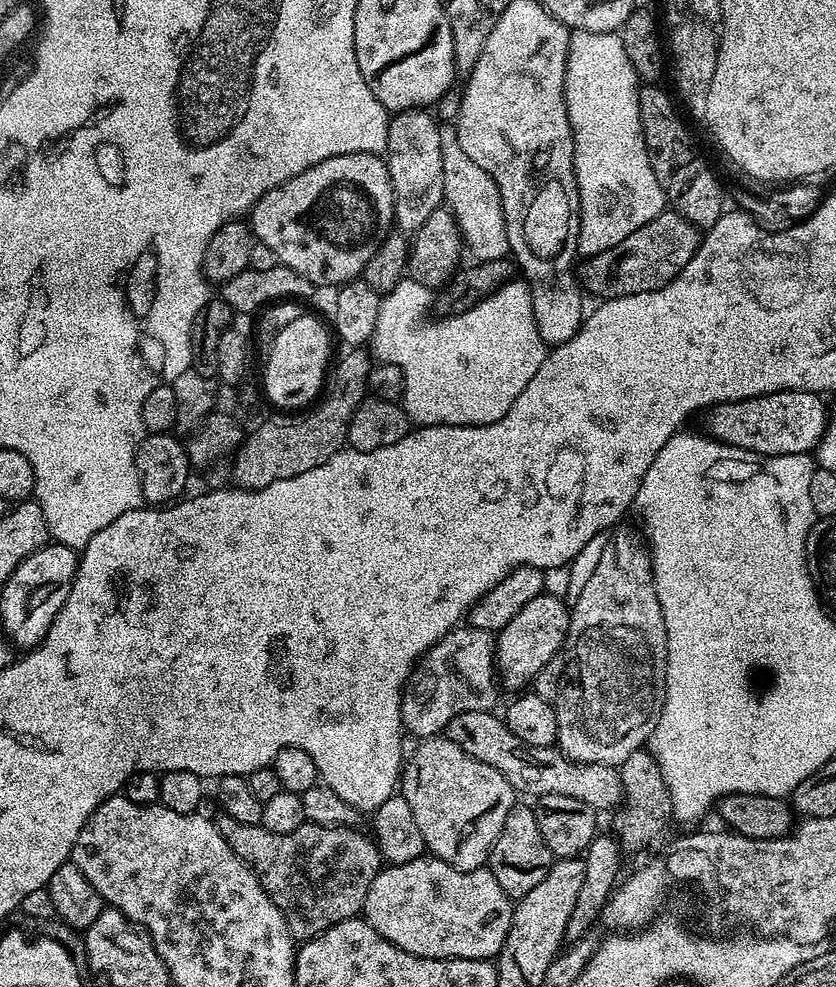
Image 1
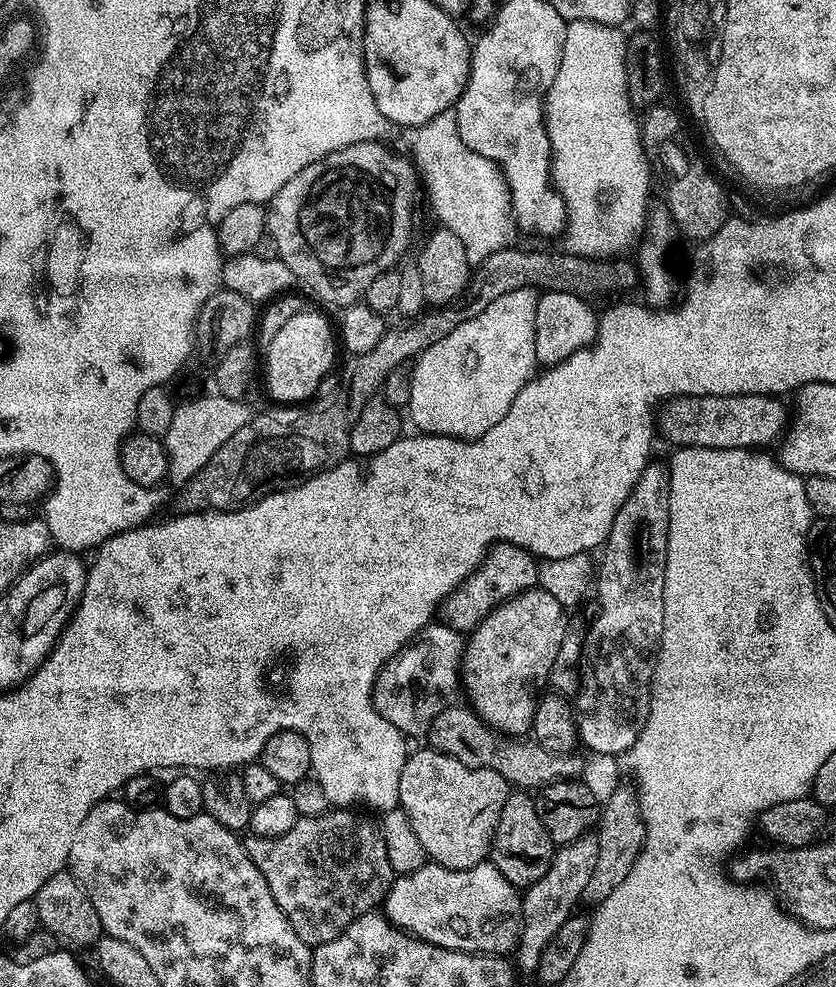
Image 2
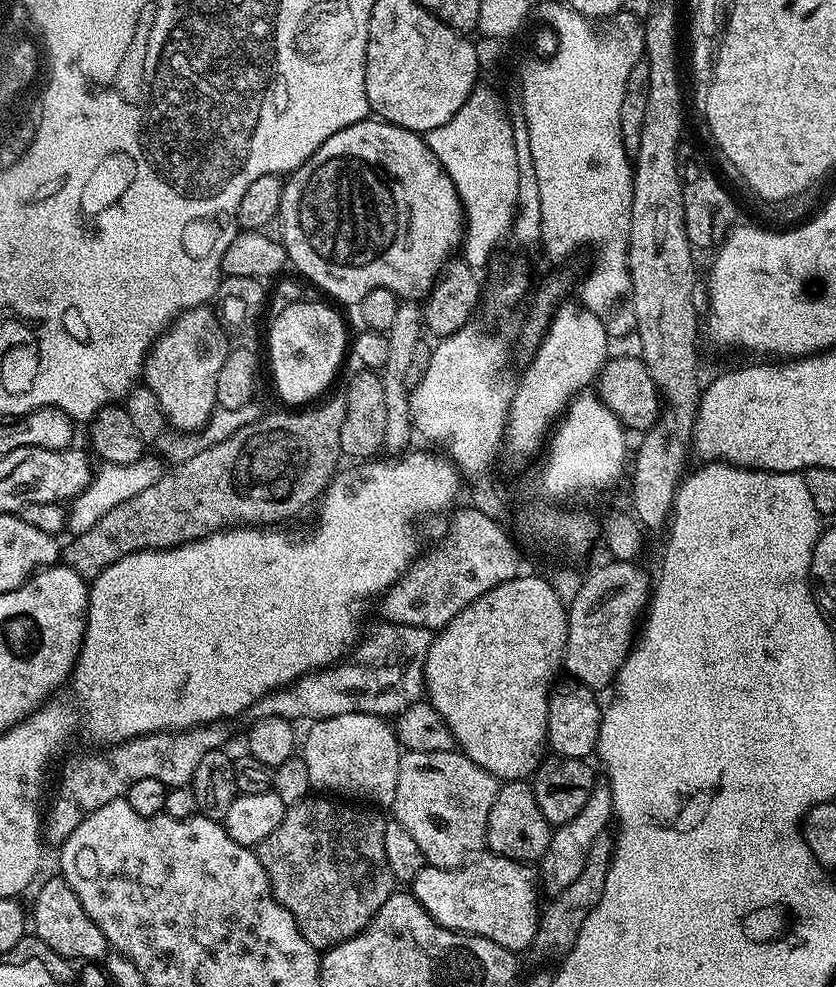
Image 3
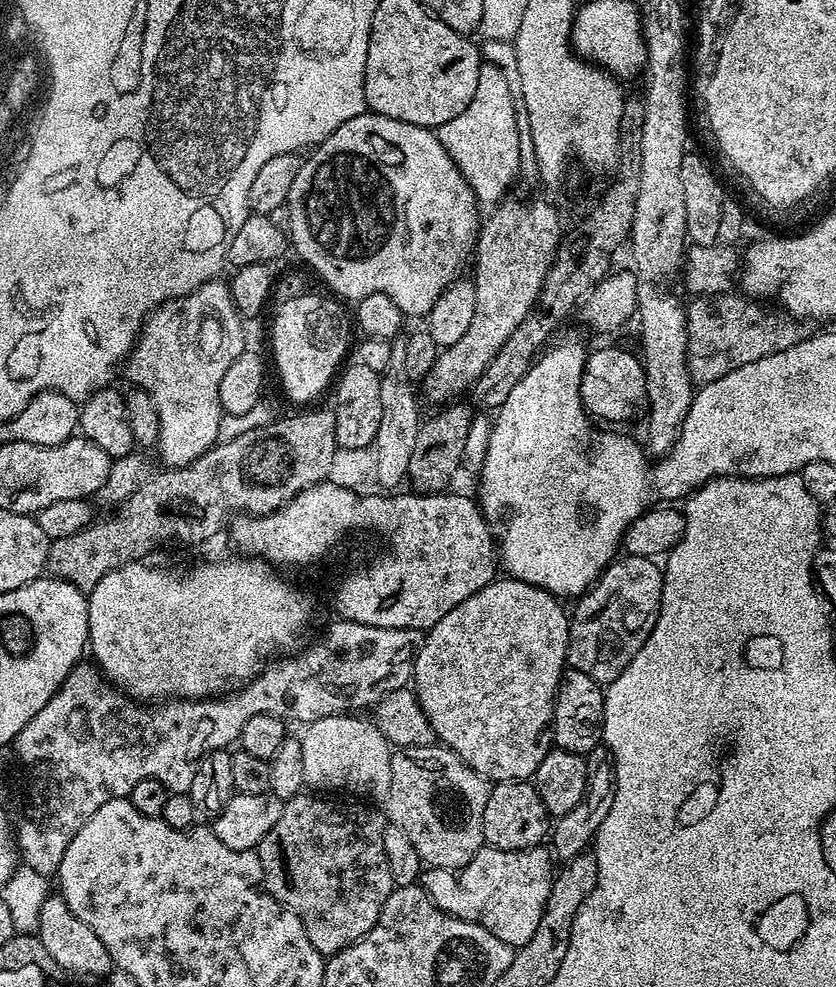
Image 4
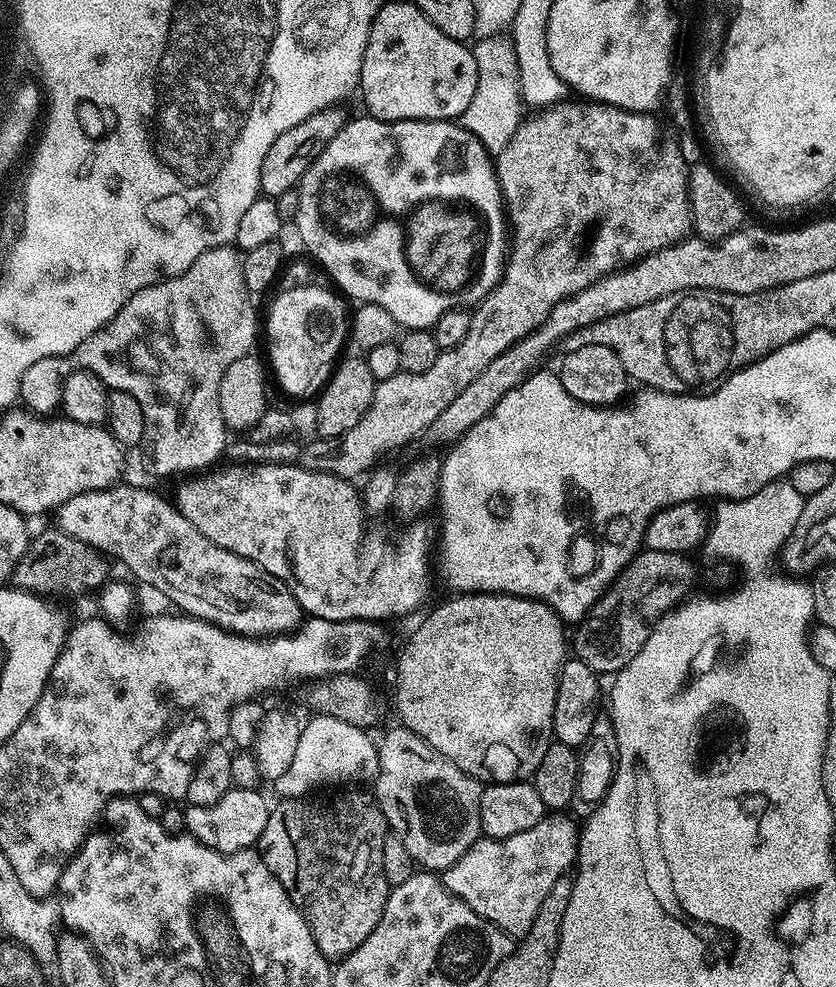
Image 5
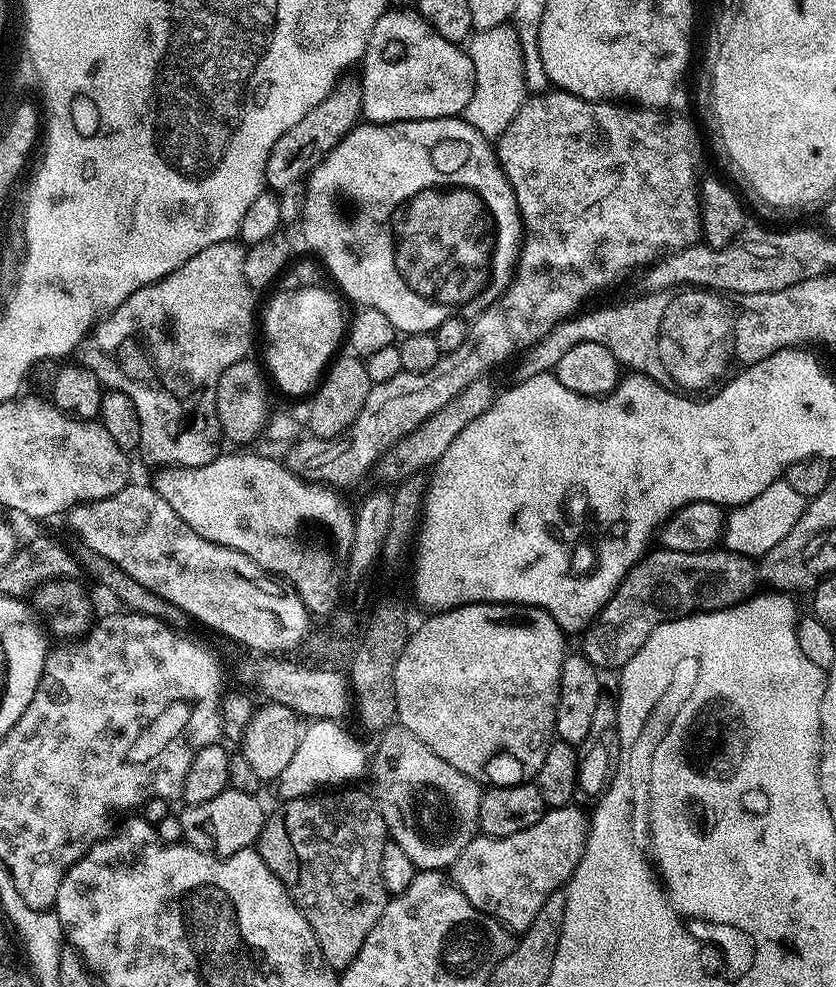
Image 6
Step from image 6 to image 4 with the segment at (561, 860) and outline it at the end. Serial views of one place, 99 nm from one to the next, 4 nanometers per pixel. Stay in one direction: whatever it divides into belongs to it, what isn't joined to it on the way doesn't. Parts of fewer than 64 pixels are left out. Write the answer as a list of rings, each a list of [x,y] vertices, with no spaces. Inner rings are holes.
[[[547,847],[527,848],[517,852],[507,852],[497,848],[479,848],[470,863],[459,870],[450,868],[429,867],[422,876],[422,886],[428,891],[429,898],[444,912],[480,924],[494,938],[502,938],[514,949],[521,949],[530,938],[534,938],[534,930],[538,930],[538,922],[542,922],[542,914],[546,910],[546,902],[550,898],[554,879],[554,856]]]

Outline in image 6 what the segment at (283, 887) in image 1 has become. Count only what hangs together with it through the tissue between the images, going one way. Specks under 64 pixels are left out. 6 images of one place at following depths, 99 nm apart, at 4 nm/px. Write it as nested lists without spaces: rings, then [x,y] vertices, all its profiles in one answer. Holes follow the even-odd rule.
[[[344,786],[339,790],[324,790],[319,794],[309,794],[299,796],[296,800],[283,801],[279,805],[281,808],[273,816],[271,813],[265,819],[258,841],[258,851],[262,862],[266,862],[266,866],[270,866],[273,874],[284,883],[284,889],[288,891],[290,898],[300,908],[306,922],[310,922],[310,926],[314,930],[314,938],[318,938],[318,946],[322,950],[322,958],[334,970],[349,968],[354,962],[354,958],[358,958],[358,950],[362,950],[362,942],[366,942],[366,934],[370,934],[370,930],[374,930],[374,922],[378,922],[378,918],[382,918],[382,910],[386,910],[390,899],[390,893],[384,889],[382,882],[382,850],[390,840],[388,827],[378,810],[376,801],[372,798],[371,791],[364,789],[363,792],[362,789],[356,787],[360,786]]]

